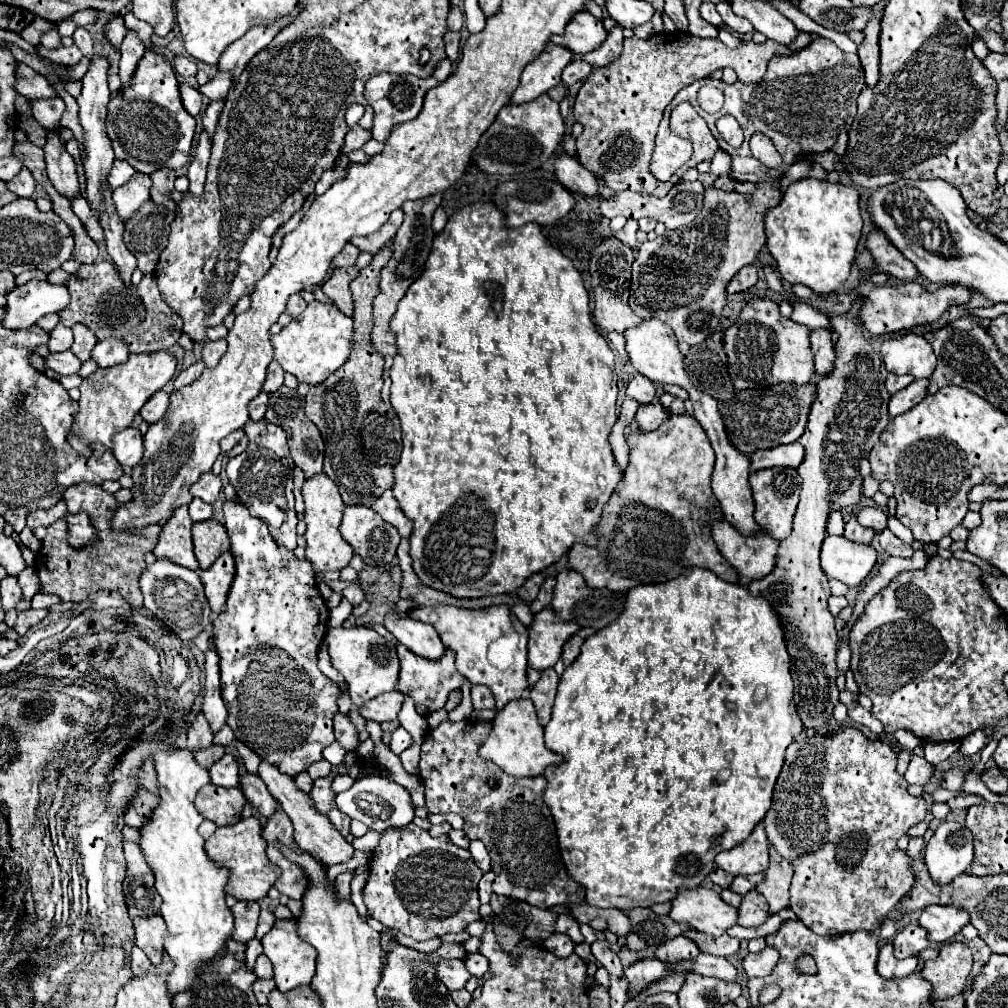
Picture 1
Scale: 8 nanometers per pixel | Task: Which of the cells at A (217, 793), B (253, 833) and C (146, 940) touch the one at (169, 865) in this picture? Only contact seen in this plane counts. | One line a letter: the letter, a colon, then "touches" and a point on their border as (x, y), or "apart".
A: touches (195, 799)
B: touches (218, 865)
C: touches (167, 930)

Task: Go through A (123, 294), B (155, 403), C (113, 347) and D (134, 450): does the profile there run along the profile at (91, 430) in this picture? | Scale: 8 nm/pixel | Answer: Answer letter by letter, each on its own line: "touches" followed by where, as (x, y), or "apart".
A: touches (149, 352)
B: touches (148, 398)
C: touches (115, 364)
D: touches (116, 434)

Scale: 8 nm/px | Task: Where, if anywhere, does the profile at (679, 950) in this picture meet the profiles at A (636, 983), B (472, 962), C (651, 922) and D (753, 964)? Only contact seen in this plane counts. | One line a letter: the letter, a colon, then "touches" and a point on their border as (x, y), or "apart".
A: touches (660, 959)
B: apart
C: touches (670, 938)
D: apart

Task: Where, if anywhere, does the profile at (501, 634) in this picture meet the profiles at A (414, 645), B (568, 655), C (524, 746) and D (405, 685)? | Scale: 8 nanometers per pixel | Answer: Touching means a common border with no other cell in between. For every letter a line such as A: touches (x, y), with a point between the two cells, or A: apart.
A: touches (431, 626)
B: apart
C: touches (511, 700)
D: touches (455, 665)

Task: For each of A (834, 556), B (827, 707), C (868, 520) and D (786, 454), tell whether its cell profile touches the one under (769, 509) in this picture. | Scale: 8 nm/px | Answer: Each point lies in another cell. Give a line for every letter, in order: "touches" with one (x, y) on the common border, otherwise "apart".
A: apart
B: touches (796, 506)
C: apart
D: touches (774, 467)

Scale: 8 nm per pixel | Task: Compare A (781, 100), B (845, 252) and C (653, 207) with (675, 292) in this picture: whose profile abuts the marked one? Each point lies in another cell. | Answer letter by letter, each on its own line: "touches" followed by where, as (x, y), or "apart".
A: touches (768, 181)
B: touches (764, 219)
C: touches (697, 215)

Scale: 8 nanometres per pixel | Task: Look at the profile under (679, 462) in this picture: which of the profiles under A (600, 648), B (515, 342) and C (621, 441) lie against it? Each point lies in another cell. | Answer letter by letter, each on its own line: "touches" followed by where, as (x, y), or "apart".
A: touches (681, 573)
B: touches (605, 504)
C: touches (628, 454)

